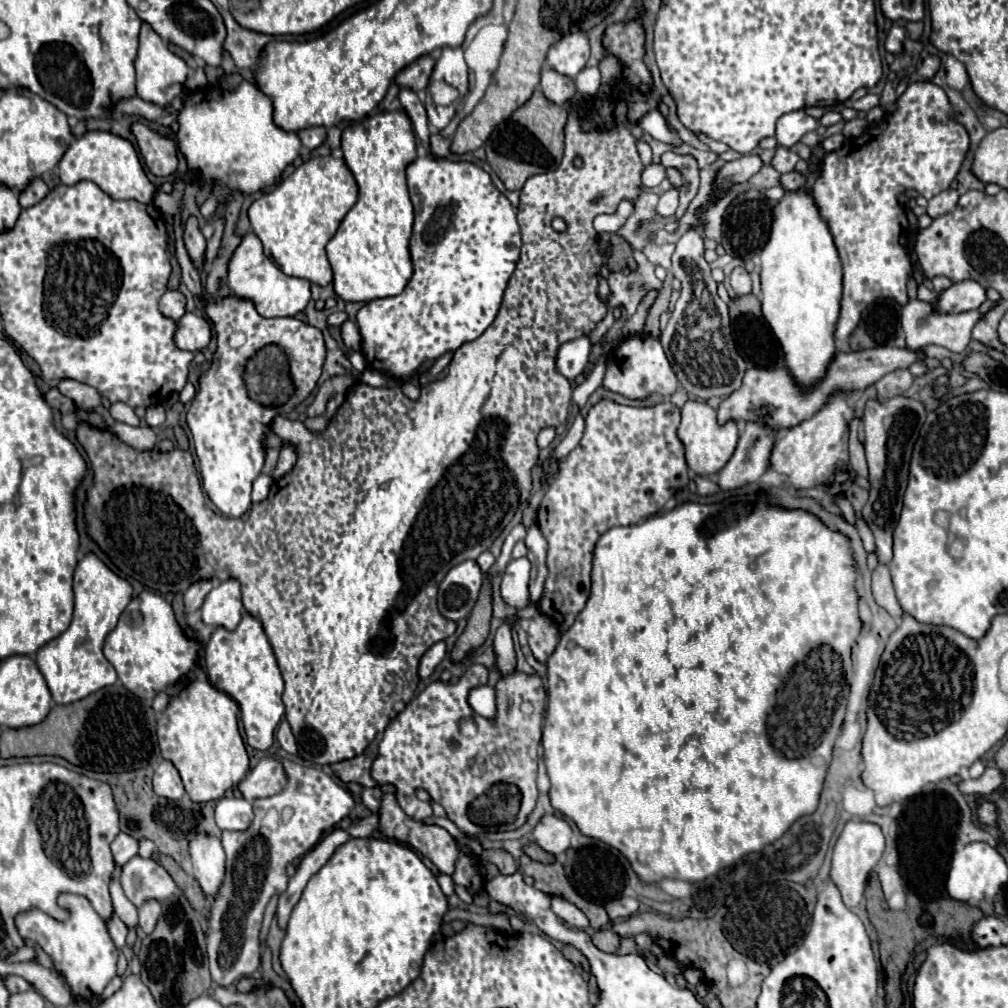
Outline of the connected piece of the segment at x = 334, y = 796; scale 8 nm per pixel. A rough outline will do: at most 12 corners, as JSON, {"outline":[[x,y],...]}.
{"outline":[[282,759],[288,785],[222,831],[208,917],[212,979],[260,967],[260,927],[286,865],[354,807],[324,771]]}

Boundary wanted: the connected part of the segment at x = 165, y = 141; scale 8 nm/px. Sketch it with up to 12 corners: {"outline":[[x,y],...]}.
{"outline":[[144,123],[130,127],[148,171],[166,177],[178,169],[178,147]]}

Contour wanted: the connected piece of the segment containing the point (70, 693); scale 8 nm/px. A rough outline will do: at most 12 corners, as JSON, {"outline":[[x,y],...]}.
{"outline":[[96,555],[74,571],[74,619],[36,653],[68,705],[118,681],[102,647],[132,599]]}

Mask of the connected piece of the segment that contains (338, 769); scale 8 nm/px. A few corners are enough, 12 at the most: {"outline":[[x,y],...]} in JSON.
{"outline":[[376,743],[362,755],[332,765],[344,783],[374,787],[370,775]]}

